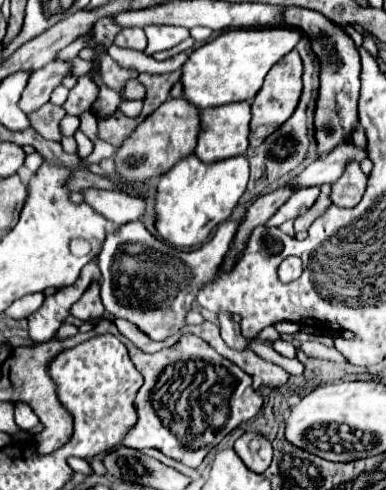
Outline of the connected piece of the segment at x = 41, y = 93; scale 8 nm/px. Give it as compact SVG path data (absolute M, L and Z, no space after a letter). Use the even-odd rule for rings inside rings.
M54 60L54 62L46 64L44 68L34 70L28 86L24 88L24 92L18 100L18 108L24 114L36 112L40 106L44 106L50 100L52 90L68 74L70 74L70 62L60 62L60 60Z

